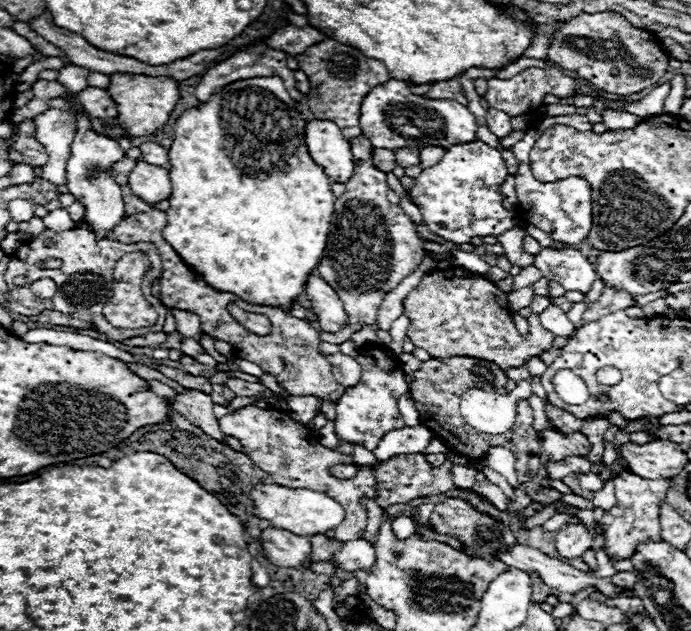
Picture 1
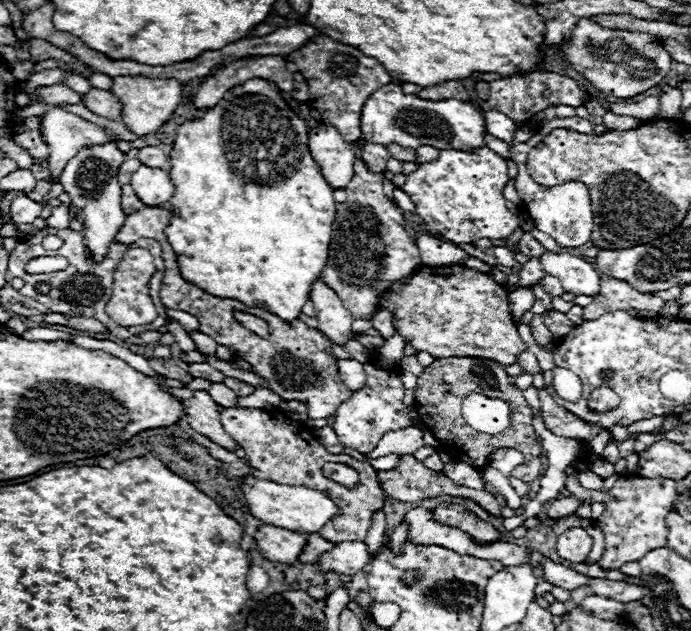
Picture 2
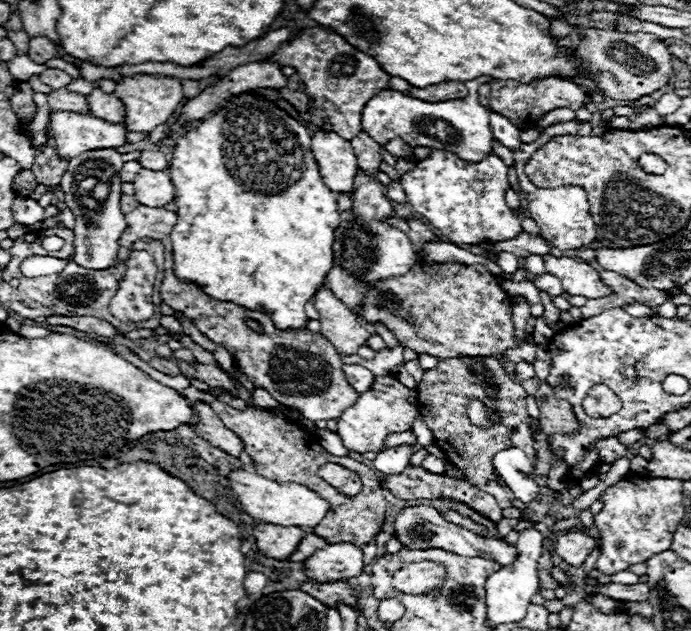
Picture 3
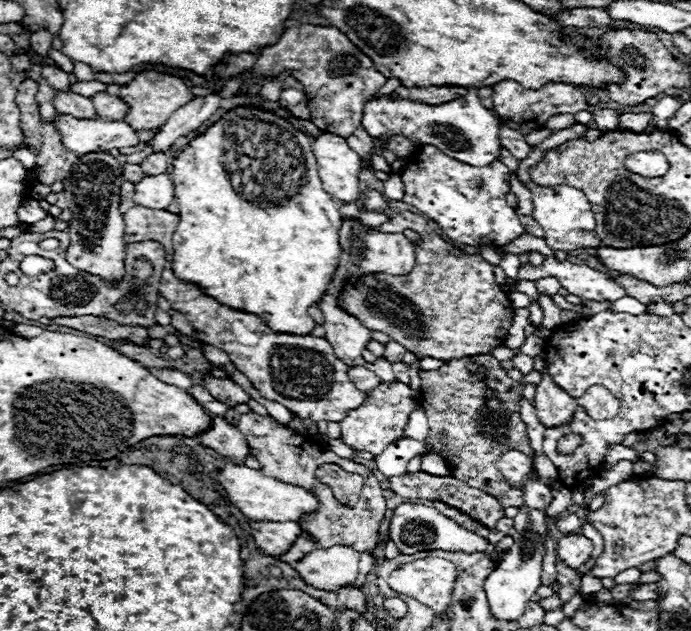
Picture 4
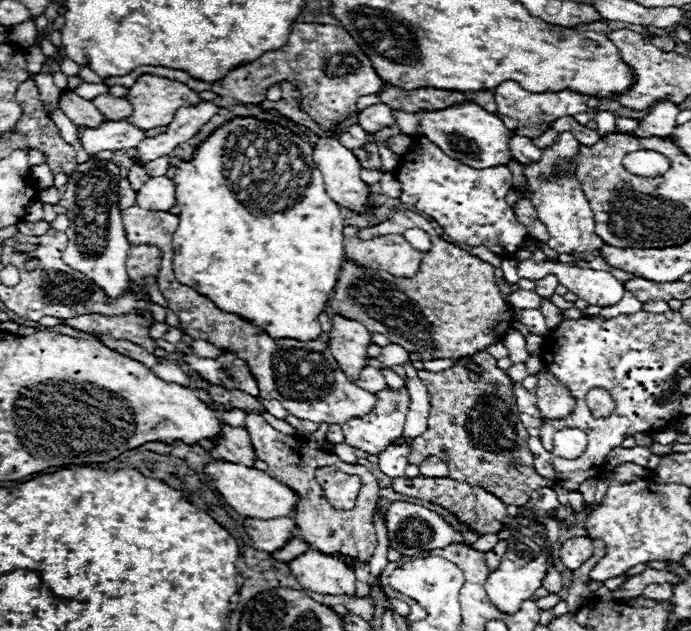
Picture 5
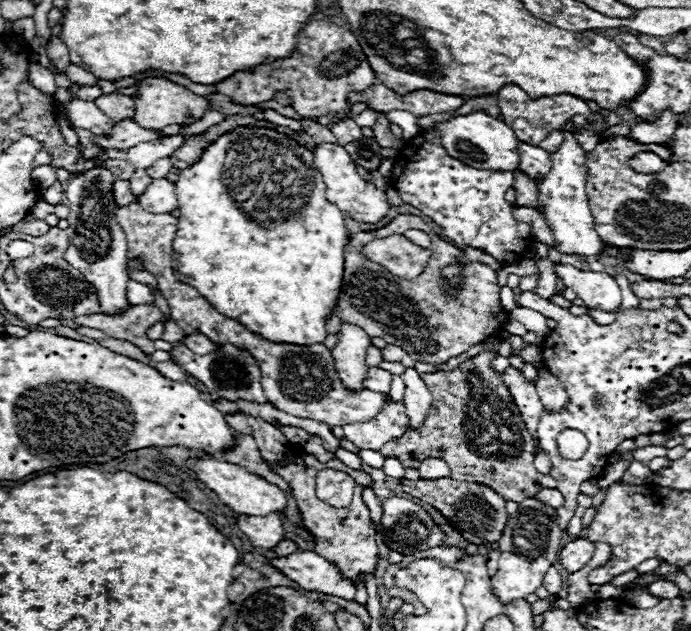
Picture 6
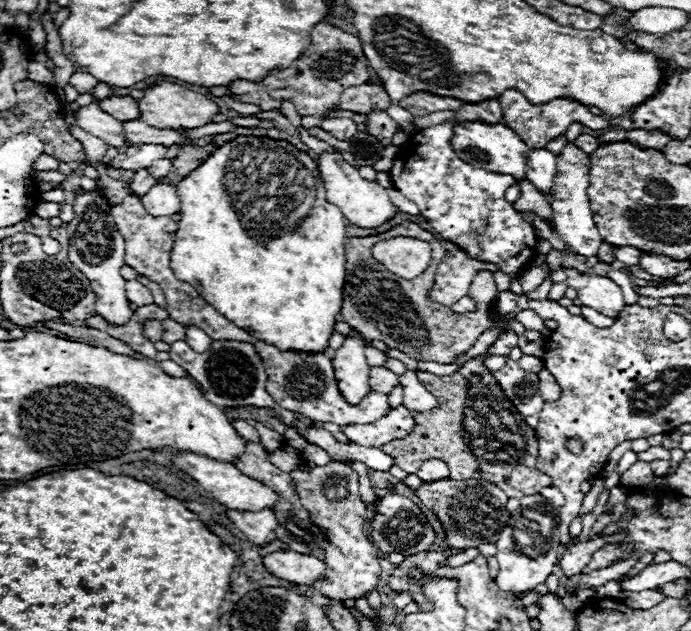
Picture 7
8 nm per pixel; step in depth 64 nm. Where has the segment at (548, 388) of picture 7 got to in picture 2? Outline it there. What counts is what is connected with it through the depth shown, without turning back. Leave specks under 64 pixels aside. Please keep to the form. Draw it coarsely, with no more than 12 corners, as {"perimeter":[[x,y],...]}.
{"perimeter":[[540,390],[544,426],[556,436],[590,440],[600,432]]}

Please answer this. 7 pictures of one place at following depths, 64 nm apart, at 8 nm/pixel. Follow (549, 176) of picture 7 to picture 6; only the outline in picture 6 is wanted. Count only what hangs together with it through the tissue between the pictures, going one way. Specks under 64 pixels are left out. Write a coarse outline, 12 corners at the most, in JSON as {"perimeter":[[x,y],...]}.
{"perimeter":[[520,142],[520,170],[544,178],[552,168],[550,152]]}

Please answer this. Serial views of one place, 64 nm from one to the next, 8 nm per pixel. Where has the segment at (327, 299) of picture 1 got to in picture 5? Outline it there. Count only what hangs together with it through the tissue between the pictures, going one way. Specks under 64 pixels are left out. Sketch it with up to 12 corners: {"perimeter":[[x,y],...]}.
{"perimeter":[[334,316],[330,350],[346,378],[366,366],[370,332]]}

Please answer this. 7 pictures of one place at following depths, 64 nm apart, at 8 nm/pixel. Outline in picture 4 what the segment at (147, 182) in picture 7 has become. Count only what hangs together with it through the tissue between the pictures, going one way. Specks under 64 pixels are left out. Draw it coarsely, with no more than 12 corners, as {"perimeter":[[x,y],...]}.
{"perimeter":[[126,164],[122,176],[138,184],[146,174],[138,164]]}

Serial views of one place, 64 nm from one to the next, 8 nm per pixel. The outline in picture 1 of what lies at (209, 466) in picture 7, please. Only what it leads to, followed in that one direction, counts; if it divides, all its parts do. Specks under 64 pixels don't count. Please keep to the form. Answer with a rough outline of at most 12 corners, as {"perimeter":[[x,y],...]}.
{"perimeter":[[260,482],[254,514],[298,536],[324,534],[344,508],[324,492]]}

